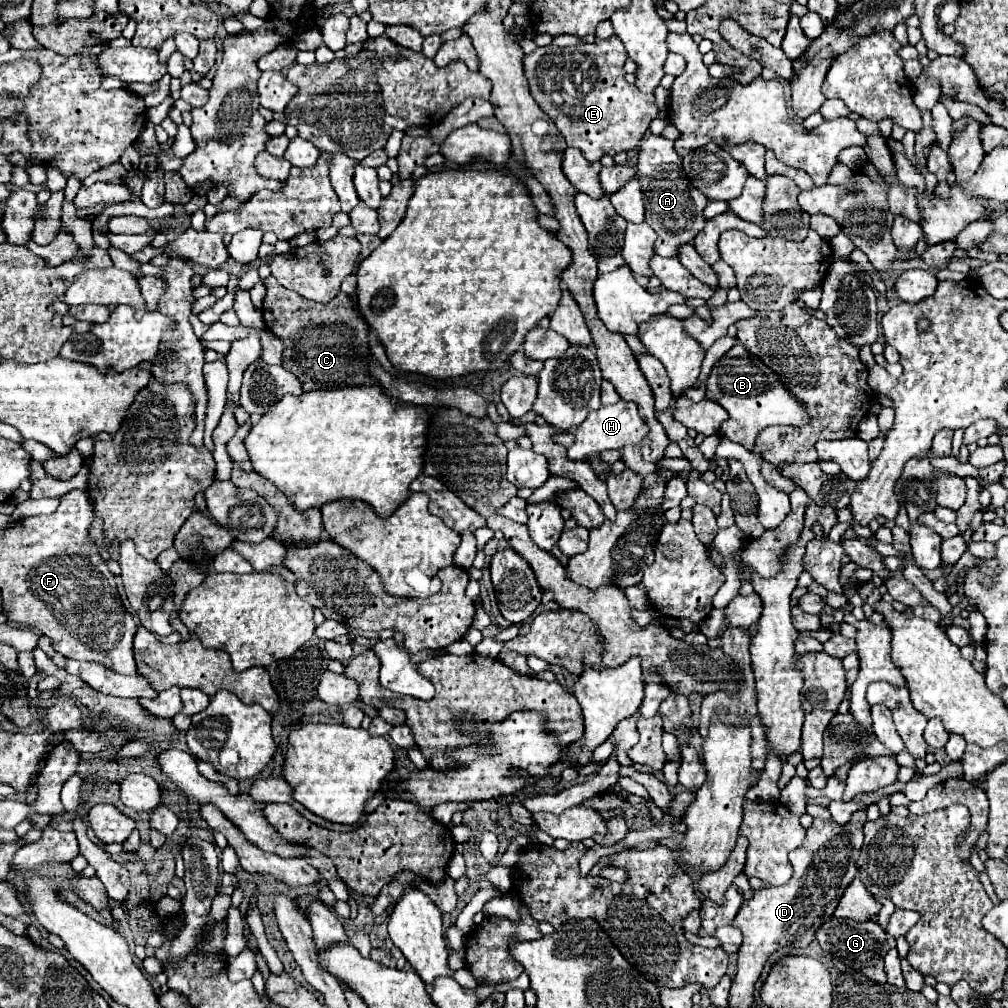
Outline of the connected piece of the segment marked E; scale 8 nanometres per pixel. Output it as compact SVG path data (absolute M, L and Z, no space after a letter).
M570 34L556 36L550 46L538 48L524 56L524 74L530 84L532 98L554 120L568 148L582 150L590 162L604 154L628 152L640 146L650 122L658 116L652 94L642 94L624 80L624 62L628 54L616 36L592 44Z

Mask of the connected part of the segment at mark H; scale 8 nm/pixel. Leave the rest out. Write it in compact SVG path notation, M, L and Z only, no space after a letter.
M620 400L620 402L612 404L612 406L600 406L598 410L590 412L586 416L586 420L578 428L574 428L570 432L576 436L576 442L572 444L572 448L568 448L568 458L570 460L582 460L586 456L600 454L604 450L612 450L612 448L618 450L618 448L622 448L626 444L638 444L648 434L648 426L640 418L638 406Z

